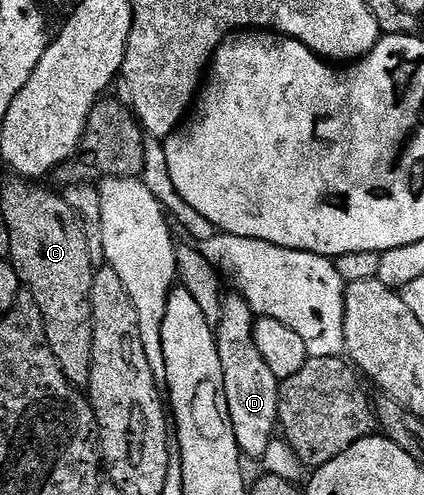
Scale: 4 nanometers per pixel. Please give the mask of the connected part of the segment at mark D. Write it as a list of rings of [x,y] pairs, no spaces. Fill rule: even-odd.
[[[232,294],[222,306],[222,318],[214,325],[218,358],[222,358],[222,378],[226,382],[226,402],[230,406],[230,422],[234,422],[234,438],[238,438],[241,453],[249,461],[259,461],[266,454],[266,446],[277,435],[278,398],[281,381],[266,366],[266,358],[254,342],[256,320],[244,297]]]

